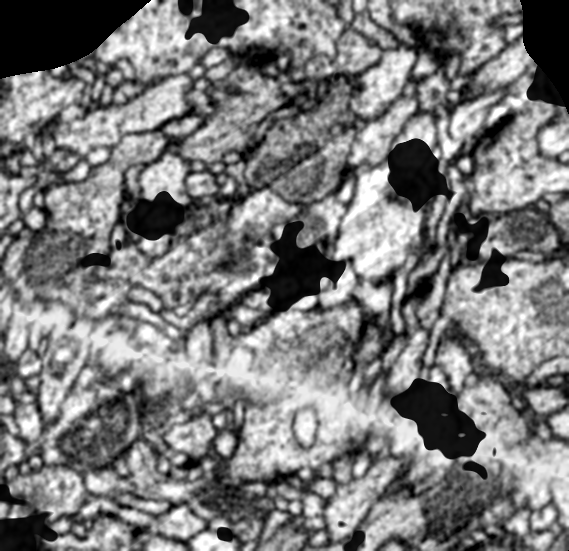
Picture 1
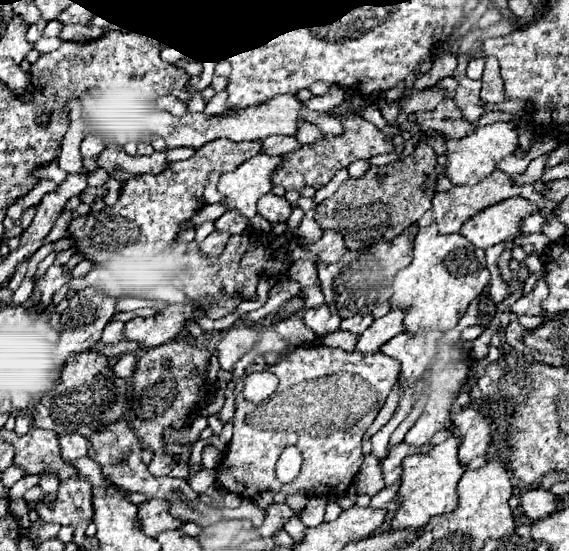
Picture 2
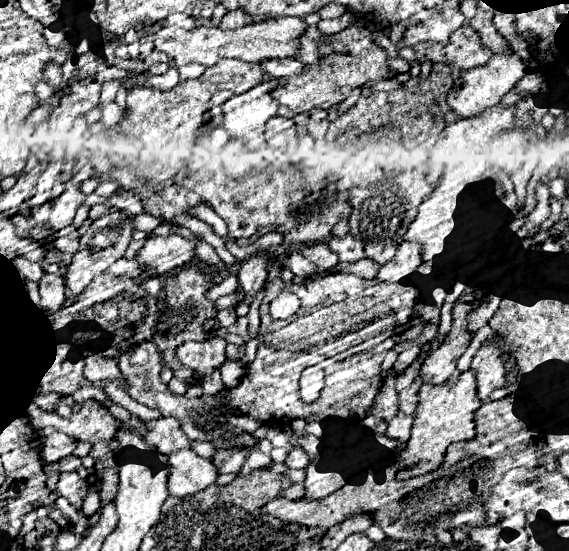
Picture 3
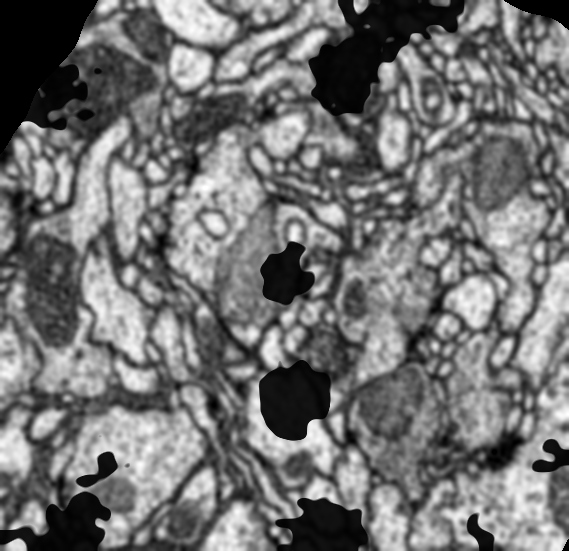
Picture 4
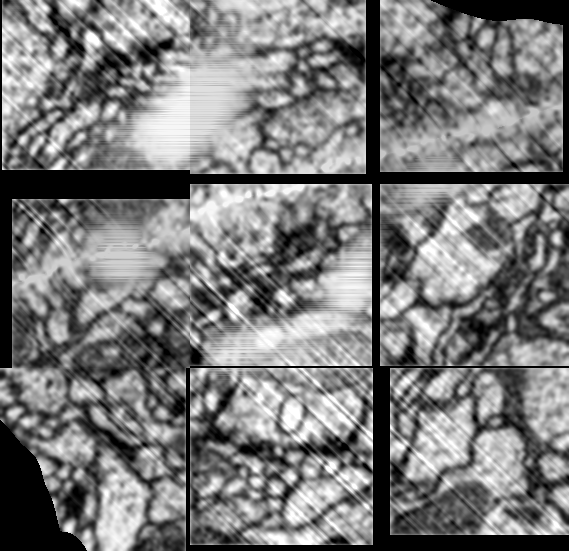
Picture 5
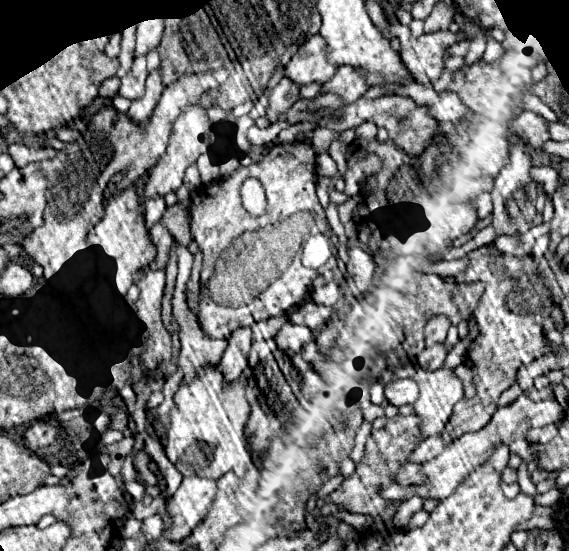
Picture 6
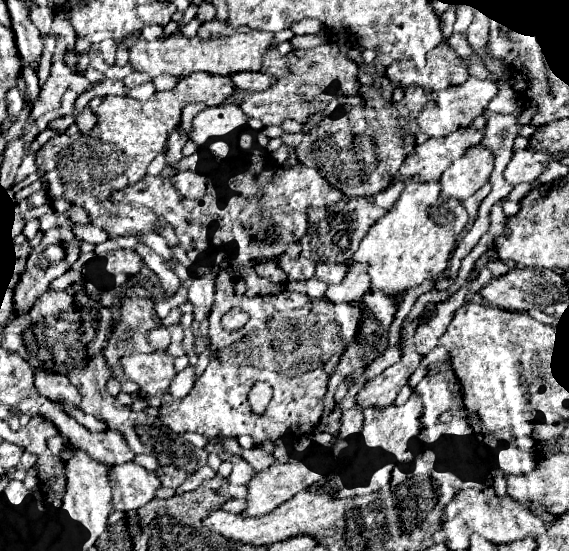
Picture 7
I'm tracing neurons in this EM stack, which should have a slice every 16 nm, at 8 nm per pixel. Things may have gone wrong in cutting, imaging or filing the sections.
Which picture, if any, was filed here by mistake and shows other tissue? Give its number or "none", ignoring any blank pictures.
none

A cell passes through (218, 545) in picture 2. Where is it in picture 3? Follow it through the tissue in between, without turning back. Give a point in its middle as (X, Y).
(228, 461)

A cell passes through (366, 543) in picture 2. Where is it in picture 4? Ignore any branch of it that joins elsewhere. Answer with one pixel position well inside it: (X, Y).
(41, 298)

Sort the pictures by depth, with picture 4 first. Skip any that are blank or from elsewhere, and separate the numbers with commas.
4, 7, 1, 3, 5, 6, 2

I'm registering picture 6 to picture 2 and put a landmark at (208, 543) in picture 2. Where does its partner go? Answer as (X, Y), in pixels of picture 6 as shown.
(286, 87)

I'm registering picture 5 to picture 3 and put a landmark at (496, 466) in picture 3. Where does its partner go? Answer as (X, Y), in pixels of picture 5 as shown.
(489, 494)

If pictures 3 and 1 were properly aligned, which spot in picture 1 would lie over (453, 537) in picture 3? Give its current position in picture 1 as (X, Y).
(487, 533)

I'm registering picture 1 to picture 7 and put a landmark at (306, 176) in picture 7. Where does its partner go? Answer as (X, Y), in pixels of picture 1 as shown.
(261, 198)

